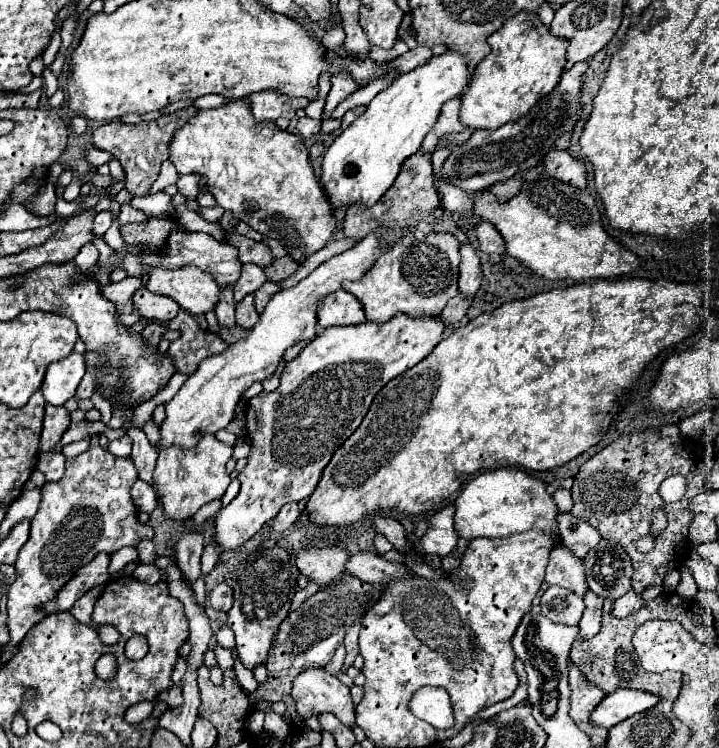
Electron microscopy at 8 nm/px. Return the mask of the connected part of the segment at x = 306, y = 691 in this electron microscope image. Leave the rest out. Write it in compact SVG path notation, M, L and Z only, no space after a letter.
M307 669L301 673L293 681L291 695L297 703L297 713L305 719L319 713L333 713L345 727L353 729L357 725L349 687L325 669Z

